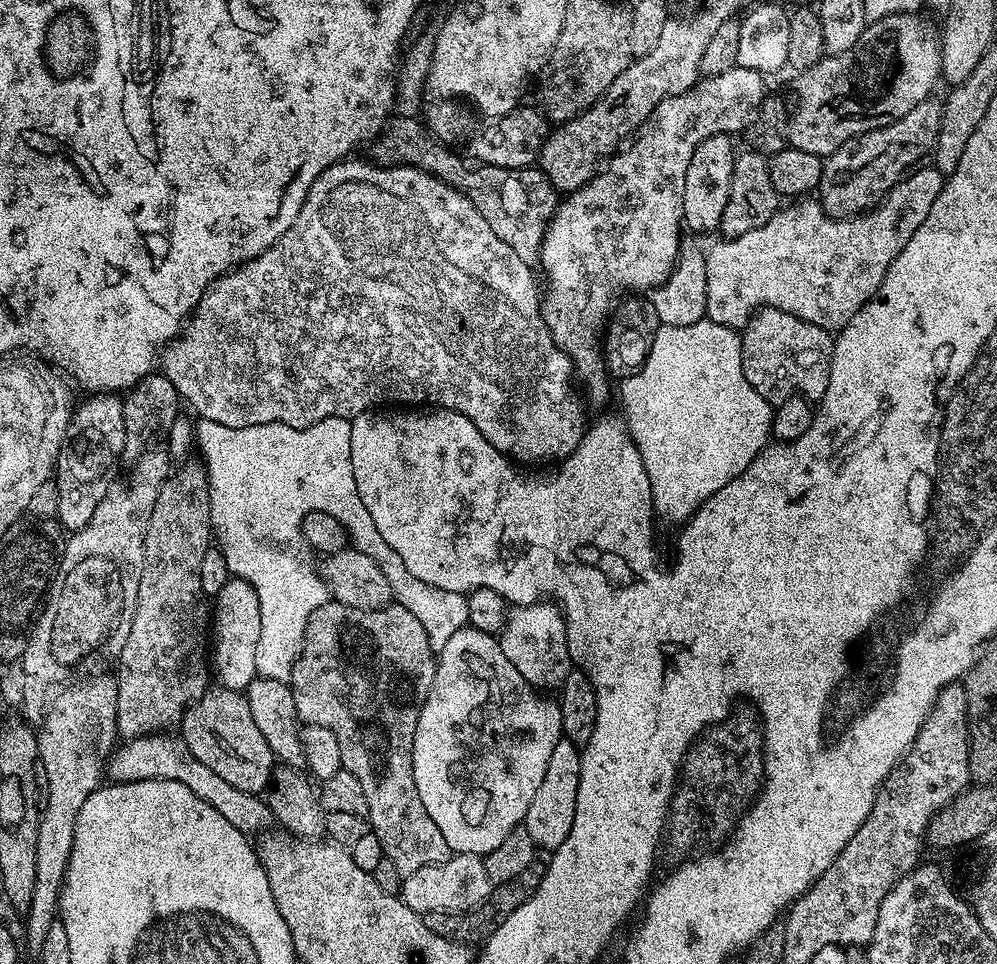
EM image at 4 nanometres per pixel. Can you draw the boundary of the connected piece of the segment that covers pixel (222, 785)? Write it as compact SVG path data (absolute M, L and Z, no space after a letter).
M156 733L156 740L142 742L140 746L136 746L136 756L140 756L136 760L138 762L136 776L144 776L147 780L182 782L203 801L210 802L222 817L245 834L253 834L252 832L256 831L259 833L273 823L272 812L261 797L238 790L237 787L231 786L230 782L223 781L214 770L203 765L198 758L194 757L194 754L190 753L190 748L186 746L183 737L174 736L172 738L170 736L172 735Z

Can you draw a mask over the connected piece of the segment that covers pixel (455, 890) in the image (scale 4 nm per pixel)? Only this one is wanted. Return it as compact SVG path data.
M457 852L449 856L446 862L422 866L422 870L417 870L404 878L400 885L399 897L406 906L410 906L410 910L421 914L425 912L463 914L477 911L489 899L487 896L492 891L494 885L490 874L486 874L484 857Z

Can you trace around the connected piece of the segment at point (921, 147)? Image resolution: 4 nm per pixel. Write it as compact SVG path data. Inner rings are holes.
M939 99L923 100L914 106L914 110L910 110L910 114L902 114L902 118L872 132L863 132L823 157L824 169L818 199L825 212L839 218L875 208L898 181L903 180L921 162L927 161L924 160L927 156L929 159L936 147L943 113L944 106Z

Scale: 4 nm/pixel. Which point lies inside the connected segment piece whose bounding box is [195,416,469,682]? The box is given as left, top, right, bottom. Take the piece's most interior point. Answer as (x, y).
(263, 480)

